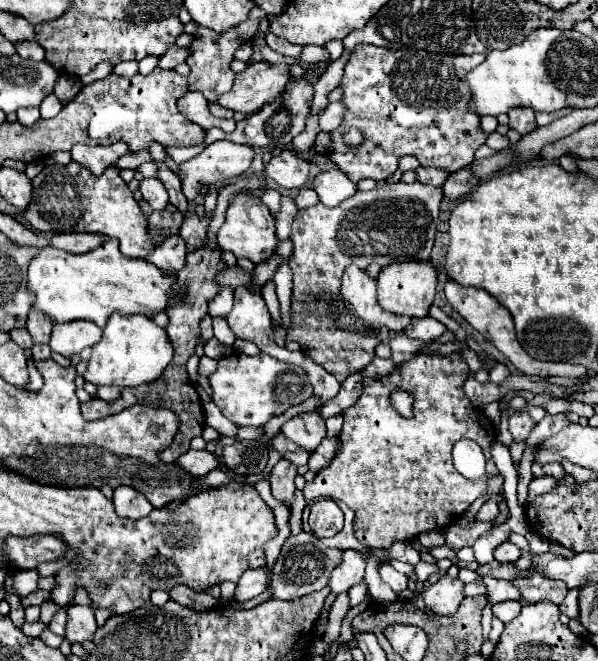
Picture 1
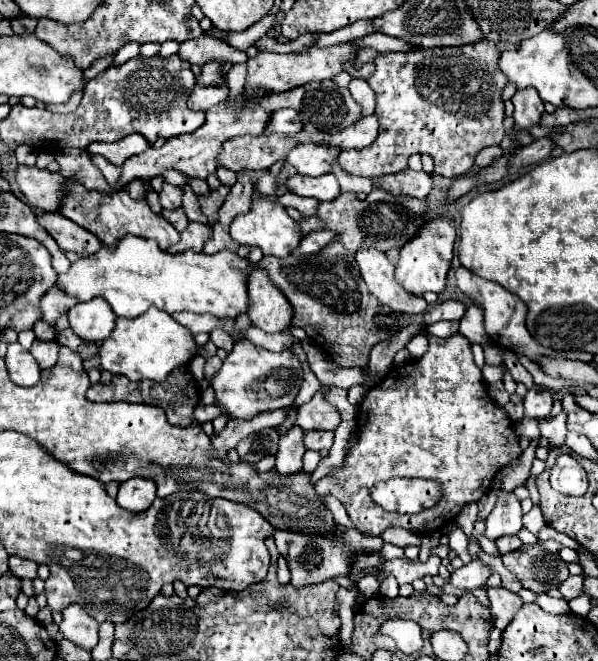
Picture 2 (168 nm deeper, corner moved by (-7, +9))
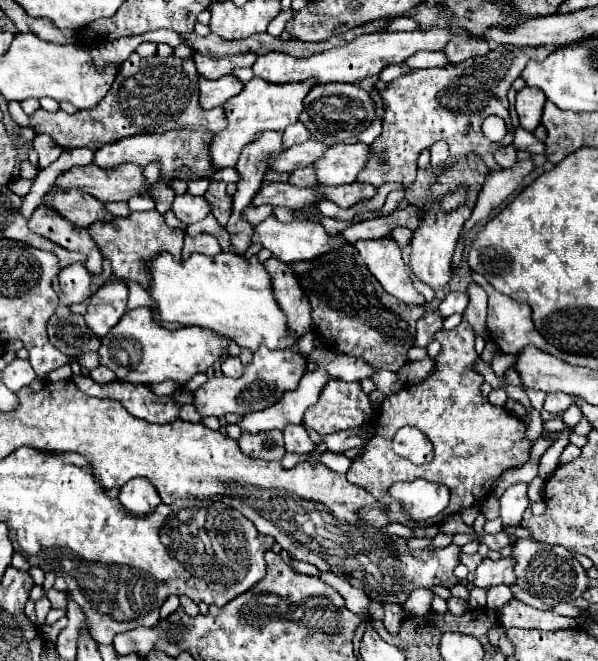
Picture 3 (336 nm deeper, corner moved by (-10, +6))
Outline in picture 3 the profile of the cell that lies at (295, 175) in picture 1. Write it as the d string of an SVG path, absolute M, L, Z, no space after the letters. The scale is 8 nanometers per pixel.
M334 144L312 162L320 186L340 186L356 180L358 170L366 164L366 144Z

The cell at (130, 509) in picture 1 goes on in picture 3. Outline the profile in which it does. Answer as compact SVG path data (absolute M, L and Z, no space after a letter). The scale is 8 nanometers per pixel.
M134 478L134 480L126 482L126 486L120 488L118 498L128 512L138 514L138 516L152 512L160 504L158 490L146 478Z

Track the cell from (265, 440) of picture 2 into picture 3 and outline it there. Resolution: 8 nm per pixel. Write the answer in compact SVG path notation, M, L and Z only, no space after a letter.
M268 430L262 434L244 434L238 440L240 450L258 460L282 460L286 450L282 442L282 432L280 430Z

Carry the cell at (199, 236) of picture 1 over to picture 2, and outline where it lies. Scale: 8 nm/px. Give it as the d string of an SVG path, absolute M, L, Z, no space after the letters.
M221 185L219 189L213 189L213 191L209 191L209 193L211 193L211 195L201 195L201 197L199 197L199 203L201 203L201 209L203 209L203 213L207 215L209 223L213 225L215 219L217 219L217 211L219 211L219 207L223 205L227 193L229 193L229 187Z

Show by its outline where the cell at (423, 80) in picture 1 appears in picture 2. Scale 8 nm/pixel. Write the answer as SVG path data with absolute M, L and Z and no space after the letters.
M481 39L473 45L463 47L435 47L435 49L415 49L411 53L383 53L375 59L375 73L367 79L371 89L377 93L375 115L379 119L379 137L365 149L345 149L339 155L339 165L349 175L359 177L379 177L387 173L399 173L407 169L407 159L415 153L427 153L435 161L437 175L457 177L471 171L475 157L481 149L499 145L505 137L503 119L505 105L501 93L507 85L507 77L499 71L499 55L505 49L515 49L515 43L491 43Z

